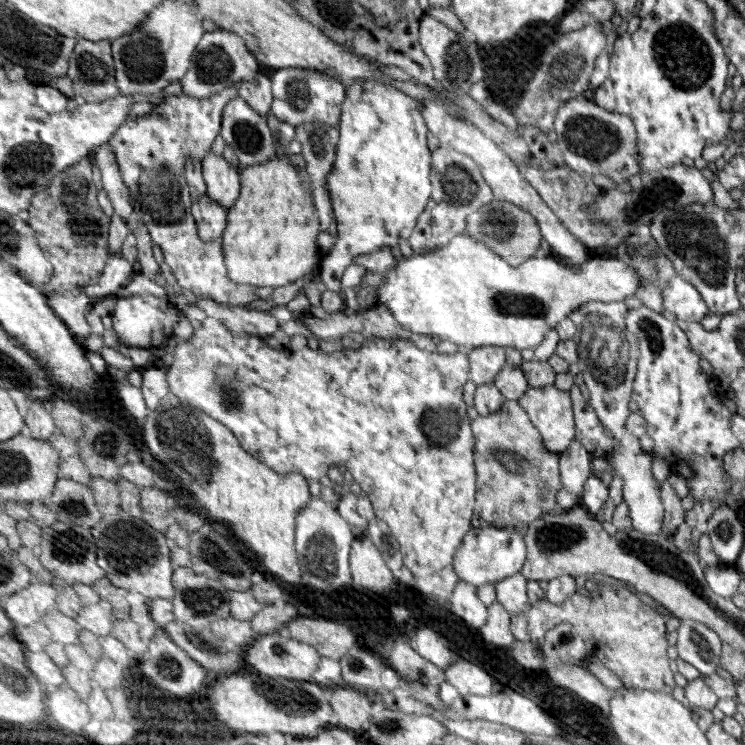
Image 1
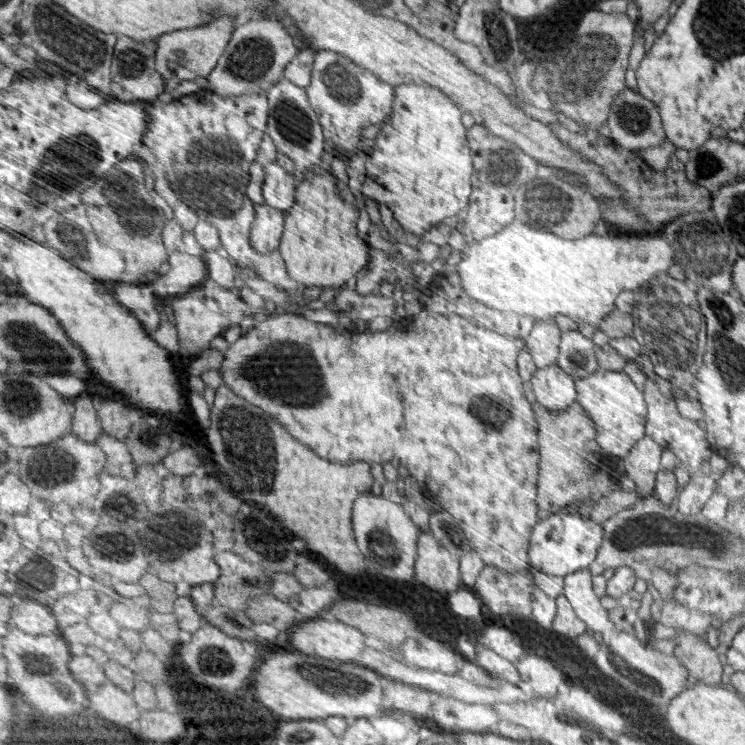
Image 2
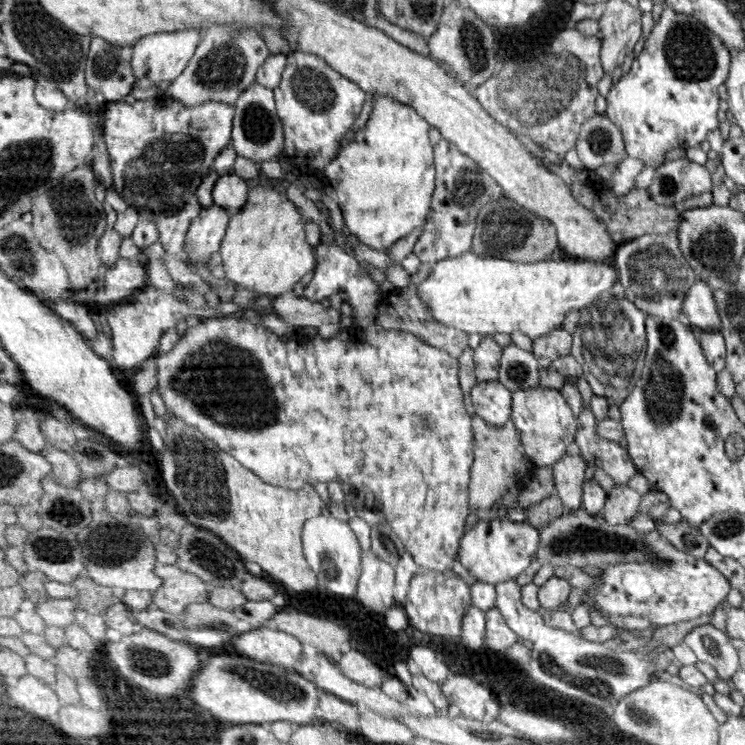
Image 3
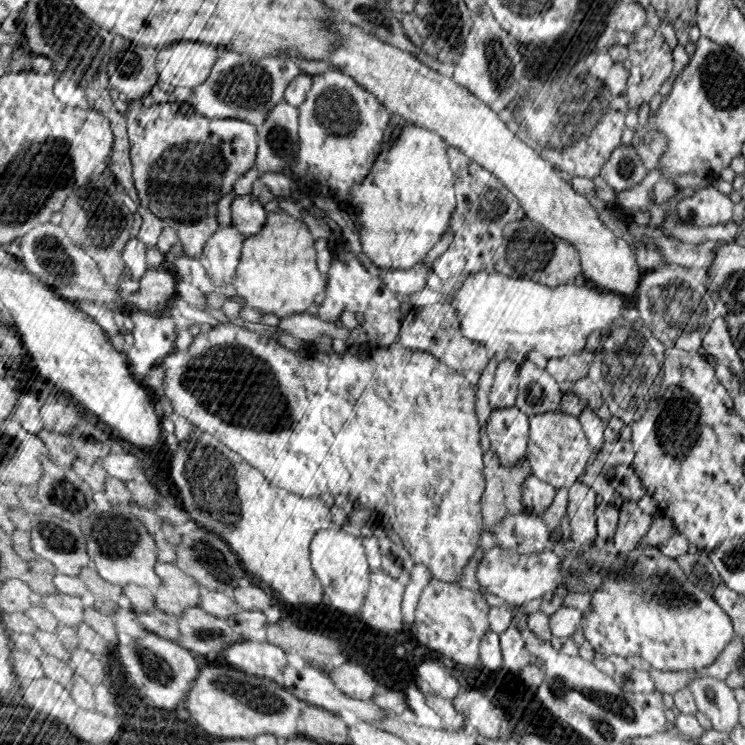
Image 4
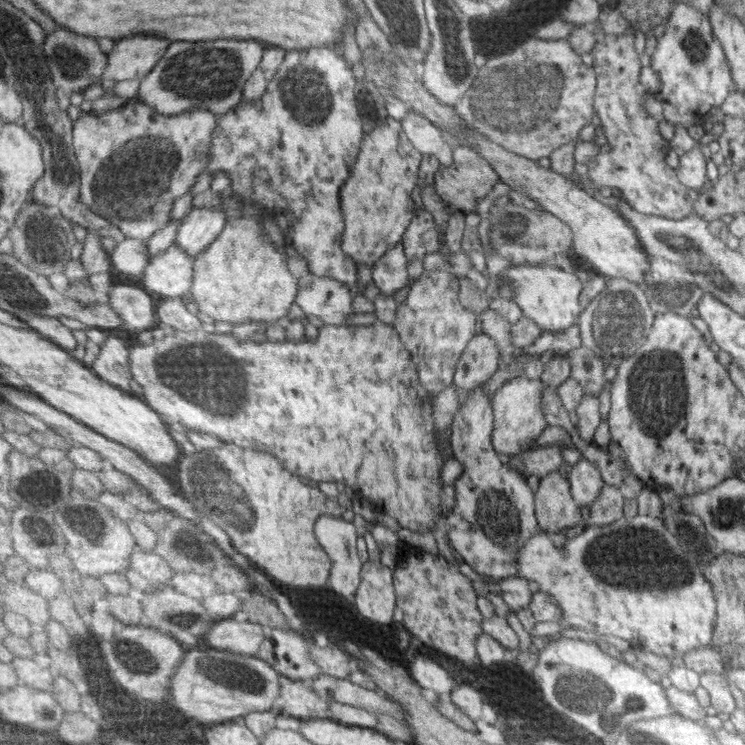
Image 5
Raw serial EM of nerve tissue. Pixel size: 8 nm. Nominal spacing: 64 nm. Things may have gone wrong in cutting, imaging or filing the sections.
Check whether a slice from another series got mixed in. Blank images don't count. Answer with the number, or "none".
none

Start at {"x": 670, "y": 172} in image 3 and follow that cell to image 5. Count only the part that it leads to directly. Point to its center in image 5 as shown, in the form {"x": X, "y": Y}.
{"x": 692, "y": 172}

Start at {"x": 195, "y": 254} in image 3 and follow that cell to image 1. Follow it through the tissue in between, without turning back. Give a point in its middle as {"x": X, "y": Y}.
{"x": 212, "y": 218}

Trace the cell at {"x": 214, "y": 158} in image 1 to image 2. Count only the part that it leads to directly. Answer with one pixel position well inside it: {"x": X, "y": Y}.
{"x": 280, "y": 192}

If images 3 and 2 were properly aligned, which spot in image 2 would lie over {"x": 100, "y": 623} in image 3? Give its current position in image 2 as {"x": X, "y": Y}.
{"x": 165, "y": 622}

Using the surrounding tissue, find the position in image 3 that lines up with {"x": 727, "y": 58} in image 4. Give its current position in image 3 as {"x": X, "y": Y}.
{"x": 693, "y": 28}

